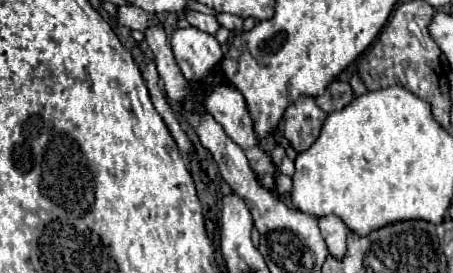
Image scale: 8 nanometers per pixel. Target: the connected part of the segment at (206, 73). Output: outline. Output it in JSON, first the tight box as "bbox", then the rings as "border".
{"bbox":[170,27,224,81],"border":[[[196,27],[176,29],[170,35],[170,45],[176,63],[188,81],[196,81],[196,77],[208,77],[208,81],[212,81],[210,69],[224,55],[214,35]]]}

